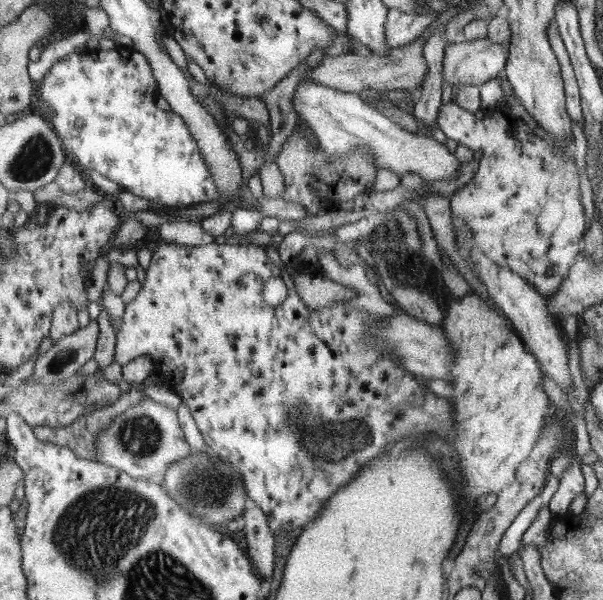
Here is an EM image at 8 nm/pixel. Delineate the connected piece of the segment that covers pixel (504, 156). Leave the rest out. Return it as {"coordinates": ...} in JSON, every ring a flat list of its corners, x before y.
{"coordinates":[[514,93,510,98,503,99,495,115,483,119,476,118,475,114,460,108,451,100,440,106,436,123,452,141,482,153,474,178,450,196,453,219,458,221,457,217,466,213,466,221,474,225,474,241,470,241,470,245,464,241,464,248,476,248,474,246,478,245,478,241,482,241,482,245,490,249,486,257,490,257,494,265,514,271,544,297,556,292,558,284,564,280,564,276,568,276,574,256,580,252,579,241,586,231,585,209,581,202,574,153,556,153,552,151,554,145,548,145,546,139,535,136,533,131,538,123,522,108]]}

